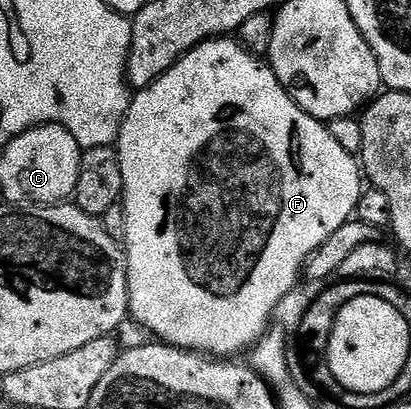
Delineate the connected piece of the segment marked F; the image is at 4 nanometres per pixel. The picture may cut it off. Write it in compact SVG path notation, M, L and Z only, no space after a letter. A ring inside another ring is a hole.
M236 38L204 40L194 50L187 52L170 71L163 72L149 88L139 89L131 97L128 113L125 114L120 127L118 151L122 162L122 178L124 179L124 194L122 197L124 205L124 238L122 247L128 261L128 311L131 319L137 320L157 341L170 344L174 348L187 348L189 352L202 352L213 358L236 358L239 357L239 352L247 353L251 346L258 343L260 336L267 332L269 325L273 323L272 311L279 306L280 300L286 299L291 294L292 287L299 280L302 280L304 263L308 261L310 254L314 254L314 250L318 250L318 246L322 246L322 242L326 242L326 238L330 238L330 234L334 234L334 230L338 230L338 226L342 226L347 220L355 217L356 207L360 201L362 191L362 165L359 159L353 153L342 150L342 146L338 146L338 141L334 138L334 134L330 134L327 123L314 119L296 105L294 98L290 98L290 94L282 86L282 82L278 82L271 64L265 62L261 57L255 56L253 52L249 52Z

